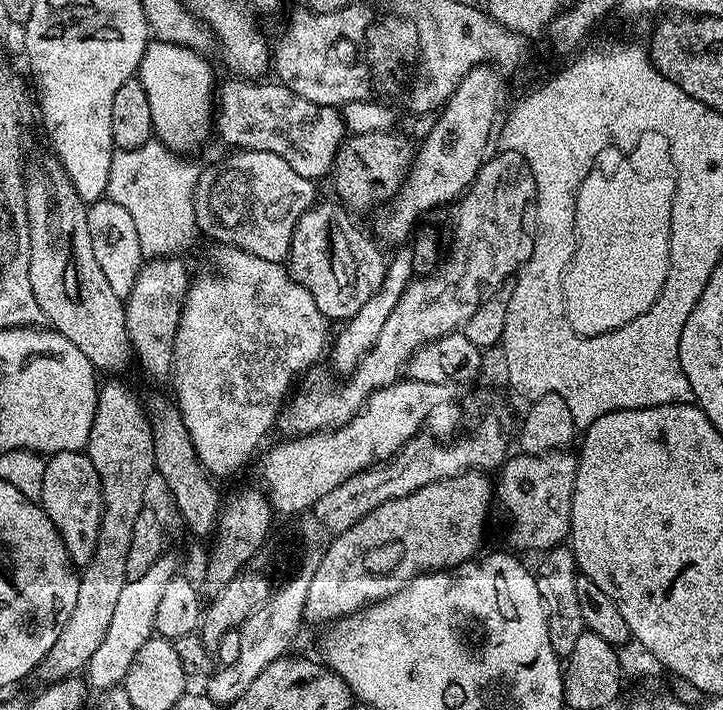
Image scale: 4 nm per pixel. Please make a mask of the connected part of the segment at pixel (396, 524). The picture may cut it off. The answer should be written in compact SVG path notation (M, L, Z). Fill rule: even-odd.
M479 471L435 480L410 494L378 506L357 524L350 526L350 530L335 533L327 541L325 557L314 574L306 597L303 619L308 624L331 625L343 616L355 616L365 606L401 592L415 576L433 570L451 570L460 564L469 563L481 551L479 548L484 540L484 527L488 524L488 511L492 504L494 508L494 484L488 479L485 473Z

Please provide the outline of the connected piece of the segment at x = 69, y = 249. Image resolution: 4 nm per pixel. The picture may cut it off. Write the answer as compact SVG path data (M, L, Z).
M59 159L31 161L26 172L28 189L28 225L30 226L30 286L34 286L34 298L38 298L38 306L42 310L44 320L55 331L61 332L86 358L90 358L93 368L104 374L120 374L133 359L132 344L128 340L126 330L125 301L114 290L110 290L110 282L102 266L98 266L98 258L94 258L94 242L90 238L90 222L88 221L89 205L76 193L72 180L68 177L64 165Z

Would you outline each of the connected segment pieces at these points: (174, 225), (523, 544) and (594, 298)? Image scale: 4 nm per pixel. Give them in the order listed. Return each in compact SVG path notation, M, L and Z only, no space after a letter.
M155 138L144 147L113 151L106 194L134 219L139 249L146 260L177 255L198 236L196 186L201 171Z
M557 450L540 456L512 454L499 469L498 504L512 515L508 540L517 548L517 553L543 554L550 548L561 547L569 539L570 506L576 477L576 456L570 453Z
M652 128L652 186L640 182L640 178L636 178L636 174L632 172L630 164L618 154L618 152L604 152L600 156L600 164L596 166L596 172L586 180L584 190L580 194L580 208L578 208L578 220L580 220L580 232L574 236L574 244L572 244L572 256L570 256L570 264L568 264L568 288L566 288L566 322L569 329L575 330L578 334L602 334L603 332L612 332L618 326L626 326L626 322L630 322L630 318L634 318L634 314L644 314L644 310L648 308L648 304L652 302L654 296L662 296L662 292L668 286L668 278L670 278L670 270L672 270L672 238L674 238L674 210L676 210L676 200L672 198L674 194L674 178L670 174L682 174L676 156L674 156L674 144L672 138L666 130L660 128Z

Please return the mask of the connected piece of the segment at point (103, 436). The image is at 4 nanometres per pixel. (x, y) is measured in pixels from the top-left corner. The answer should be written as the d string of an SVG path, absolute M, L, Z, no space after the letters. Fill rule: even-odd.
M108 378L99 385L98 402L94 426L90 430L86 455L94 466L94 470L100 479L102 490L102 518L98 532L98 546L94 550L94 558L90 558L88 564L83 565L79 573L80 585L78 586L78 602L74 606L74 614L66 622L62 634L58 634L58 642L50 646L46 658L37 666L34 680L40 686L51 686L60 680L66 680L70 676L83 673L87 669L90 658L98 646L106 638L106 630L110 630L110 618L114 618L114 606L118 606L118 598L122 594L124 585L128 583L126 578L126 553L130 550L130 537L134 531L134 521L138 514L146 510L144 495L148 492L148 483L156 472L156 459L154 458L154 434L152 433L152 421L149 419L145 405L139 400L120 378Z

